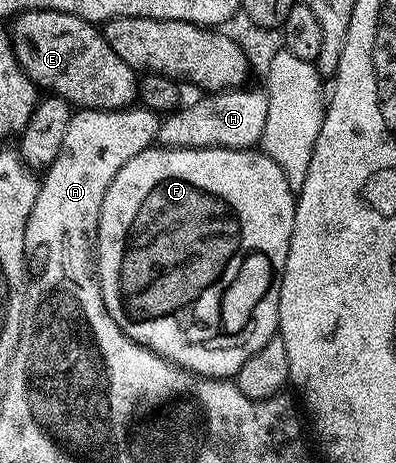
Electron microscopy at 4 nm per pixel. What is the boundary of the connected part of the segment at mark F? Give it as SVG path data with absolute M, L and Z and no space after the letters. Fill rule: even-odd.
M154 145L143 153L131 157L111 181L103 197L103 209L99 213L97 242L95 244L95 266L97 279L101 282L101 296L107 305L107 313L139 345L151 349L157 355L170 359L186 371L206 375L212 379L229 379L243 369L243 361L251 353L259 353L267 341L278 334L279 289L283 269L287 265L287 249L291 241L291 229L295 221L297 201L295 193L288 187L287 177L261 149L227 149L218 147L162 147Z

